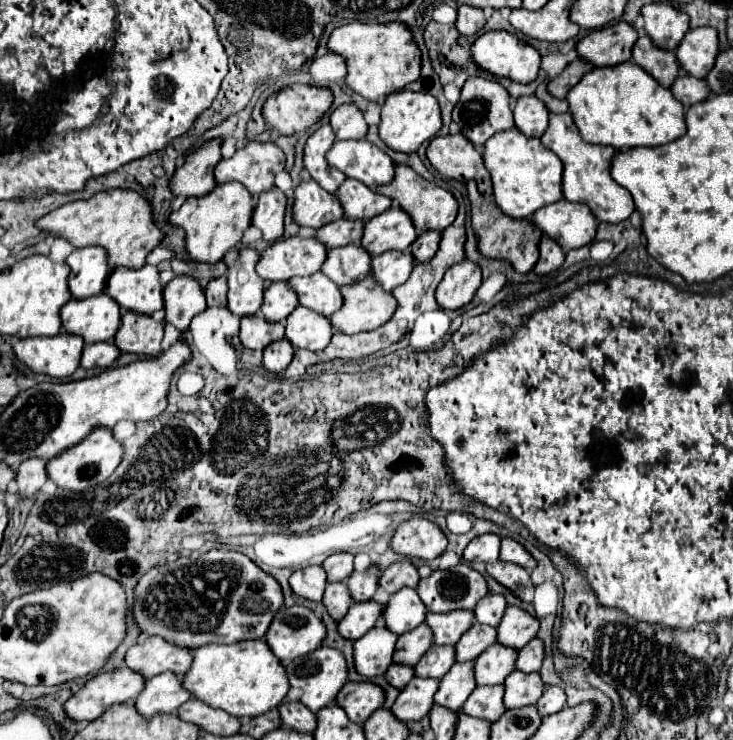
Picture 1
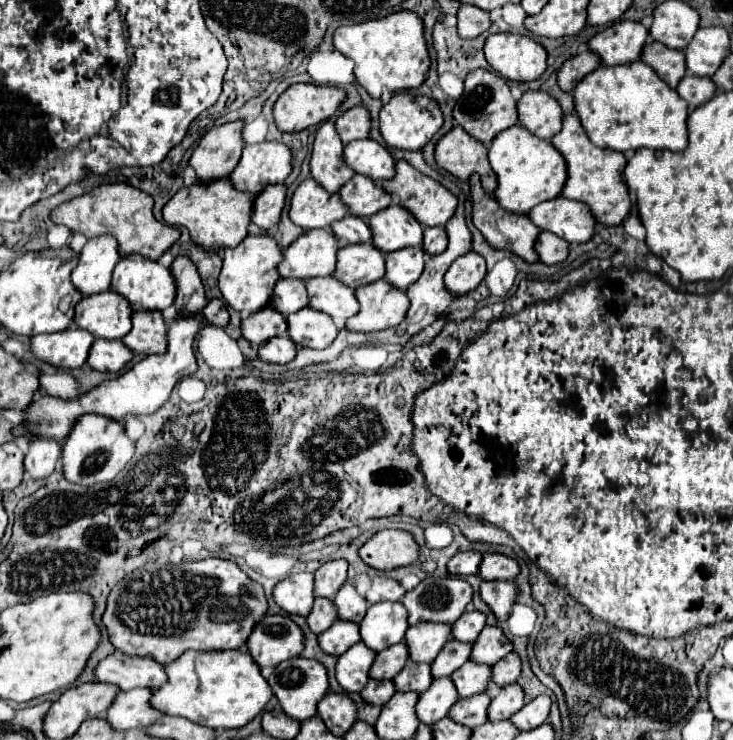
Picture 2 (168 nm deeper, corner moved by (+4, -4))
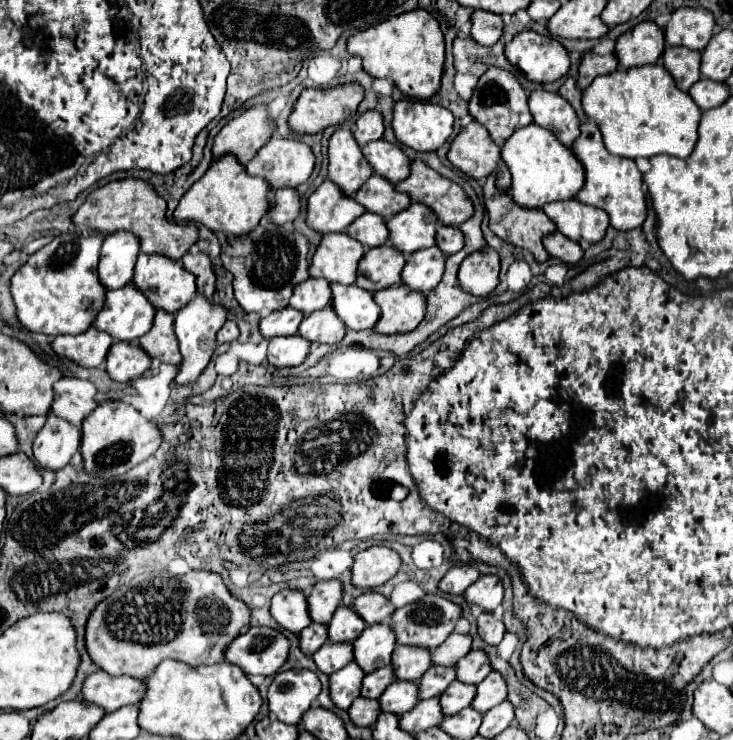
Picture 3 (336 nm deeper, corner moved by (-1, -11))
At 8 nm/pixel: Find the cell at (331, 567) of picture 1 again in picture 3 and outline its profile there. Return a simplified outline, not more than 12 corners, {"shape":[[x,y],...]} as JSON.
{"shape":[[338,580],[316,582],[306,596],[310,620],[328,624],[342,602]]}

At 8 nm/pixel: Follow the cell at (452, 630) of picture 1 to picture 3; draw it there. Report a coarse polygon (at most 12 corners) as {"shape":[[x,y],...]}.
{"shape":[[424,648],[392,652],[396,680],[418,682],[426,672],[430,654]]}

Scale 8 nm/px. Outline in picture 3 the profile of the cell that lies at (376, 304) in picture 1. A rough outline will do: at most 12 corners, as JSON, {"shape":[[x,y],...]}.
{"shape":[[396,284],[374,292],[380,334],[404,334],[426,316],[424,292]]}

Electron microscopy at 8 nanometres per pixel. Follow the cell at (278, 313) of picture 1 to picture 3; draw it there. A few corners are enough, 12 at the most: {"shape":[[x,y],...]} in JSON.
{"shape":[[308,278],[294,288],[290,304],[312,314],[332,300],[330,282]]}

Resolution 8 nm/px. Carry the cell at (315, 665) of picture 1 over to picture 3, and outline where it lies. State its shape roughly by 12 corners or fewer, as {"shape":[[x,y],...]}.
{"shape":[[286,670],[268,688],[268,710],[284,724],[320,694],[310,670]]}

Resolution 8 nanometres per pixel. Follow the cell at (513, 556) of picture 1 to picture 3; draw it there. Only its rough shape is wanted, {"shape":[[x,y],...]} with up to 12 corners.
{"shape":[[480,576],[462,596],[470,608],[494,612],[502,602],[496,576]]}

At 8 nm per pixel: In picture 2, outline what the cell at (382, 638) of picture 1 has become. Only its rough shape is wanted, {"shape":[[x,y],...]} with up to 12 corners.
{"shape":[[357,643],[335,669],[345,691],[361,691],[377,653]]}

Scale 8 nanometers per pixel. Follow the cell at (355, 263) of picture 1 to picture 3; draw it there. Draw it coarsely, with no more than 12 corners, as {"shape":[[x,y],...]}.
{"shape":[[384,244],[360,260],[356,284],[370,292],[400,284],[404,254]]}

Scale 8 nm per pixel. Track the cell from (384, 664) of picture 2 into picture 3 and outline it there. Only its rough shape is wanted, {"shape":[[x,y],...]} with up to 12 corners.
{"shape":[[392,666],[366,674],[360,696],[378,698],[392,680]]}

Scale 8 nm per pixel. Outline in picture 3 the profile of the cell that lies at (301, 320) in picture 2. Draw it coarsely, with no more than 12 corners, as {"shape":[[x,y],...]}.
{"shape":[[332,306],[308,314],[298,330],[310,342],[336,344],[346,326]]}

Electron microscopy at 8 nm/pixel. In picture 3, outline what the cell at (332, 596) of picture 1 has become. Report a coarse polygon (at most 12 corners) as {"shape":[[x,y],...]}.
{"shape":[[310,624],[300,634],[300,650],[312,656],[326,640],[324,624]]}

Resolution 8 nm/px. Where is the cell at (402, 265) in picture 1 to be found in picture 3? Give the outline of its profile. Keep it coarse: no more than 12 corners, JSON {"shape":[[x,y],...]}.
{"shape":[[438,246],[412,252],[402,282],[428,294],[442,280]]}

